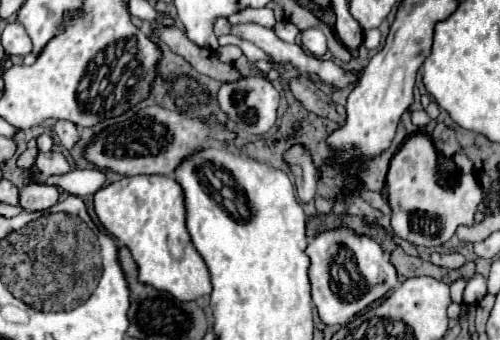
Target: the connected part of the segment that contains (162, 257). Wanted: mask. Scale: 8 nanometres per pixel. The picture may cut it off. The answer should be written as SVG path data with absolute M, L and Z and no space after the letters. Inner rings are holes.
M129 176L119 182L107 184L95 194L95 212L99 216L99 222L105 226L105 230L131 250L133 260L137 262L139 282L169 292L183 302L191 302L211 294L209 270L203 258L199 256L199 252L195 250L189 232L185 228L185 206L183 206L181 186L171 176Z

